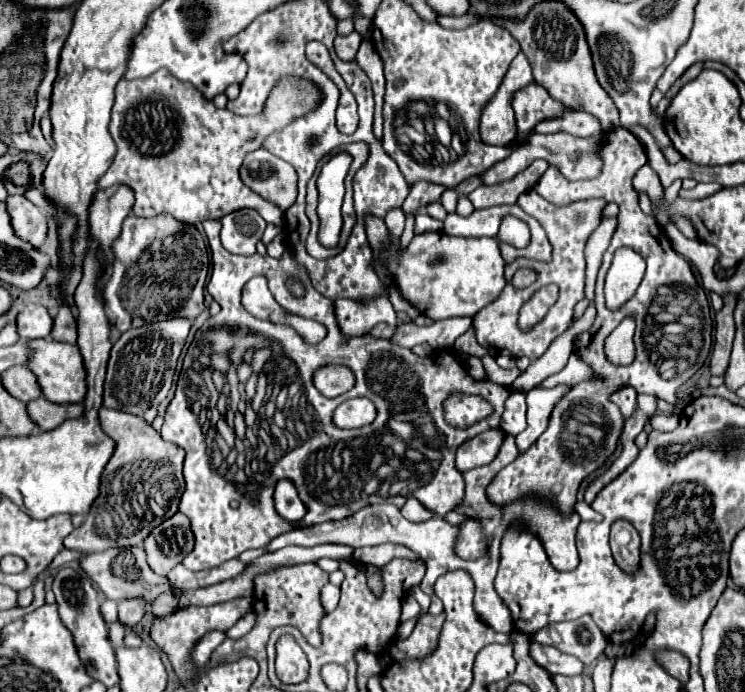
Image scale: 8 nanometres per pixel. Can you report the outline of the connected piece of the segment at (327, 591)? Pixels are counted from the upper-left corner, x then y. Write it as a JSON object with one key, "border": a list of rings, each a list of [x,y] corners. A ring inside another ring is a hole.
{"border":[[[327,583],[321,590],[320,600],[326,613],[335,610],[340,600],[340,588]]]}

